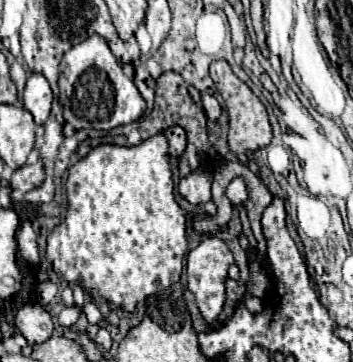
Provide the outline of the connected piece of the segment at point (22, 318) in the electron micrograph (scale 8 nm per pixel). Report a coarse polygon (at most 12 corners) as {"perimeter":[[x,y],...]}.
{"perimeter":[[40,304],[16,314],[16,326],[32,344],[46,342],[52,316]]}

